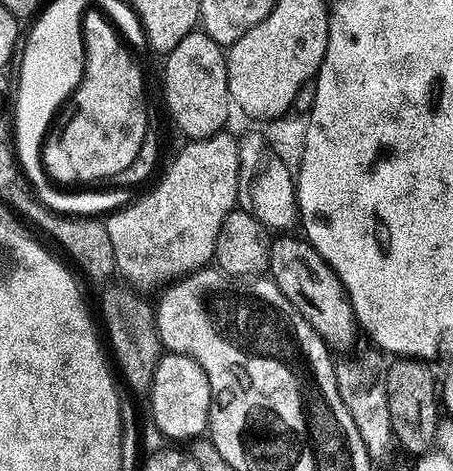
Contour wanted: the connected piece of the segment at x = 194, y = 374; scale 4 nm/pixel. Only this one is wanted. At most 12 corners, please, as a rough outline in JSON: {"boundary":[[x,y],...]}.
{"boundary":[[164,353],[149,388],[151,419],[167,439],[208,430],[205,369]]}

